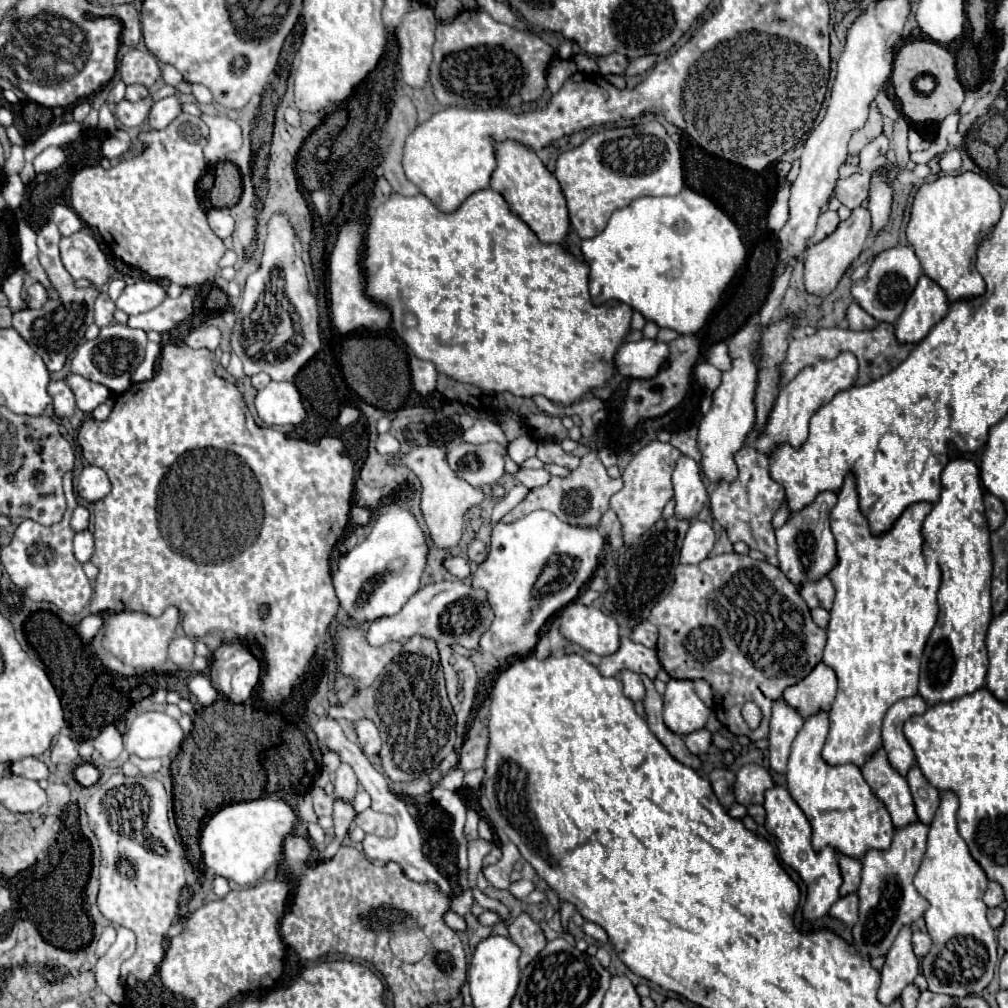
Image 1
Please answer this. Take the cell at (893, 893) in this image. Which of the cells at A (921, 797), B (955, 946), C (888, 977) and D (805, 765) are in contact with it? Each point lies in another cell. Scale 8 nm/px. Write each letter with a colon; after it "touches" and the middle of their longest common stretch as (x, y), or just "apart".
A: touches (923, 821)
B: touches (917, 869)
C: touches (896, 935)
D: touches (880, 849)

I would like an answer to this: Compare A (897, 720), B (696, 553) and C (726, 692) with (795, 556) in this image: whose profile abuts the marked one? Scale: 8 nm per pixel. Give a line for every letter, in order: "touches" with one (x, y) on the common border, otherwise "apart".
A: apart
B: apart
C: touches (787, 577)

